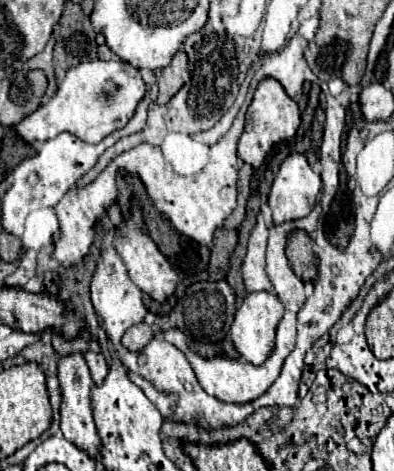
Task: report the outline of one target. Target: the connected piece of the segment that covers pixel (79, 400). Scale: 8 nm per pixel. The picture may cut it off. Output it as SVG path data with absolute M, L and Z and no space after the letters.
M70 354L58 358L58 380L62 392L62 406L60 406L60 430L64 438L78 444L78 448L86 448L86 452L98 452L98 434L92 420L92 402L90 402L90 388L92 378L90 370L86 368L82 354Z

